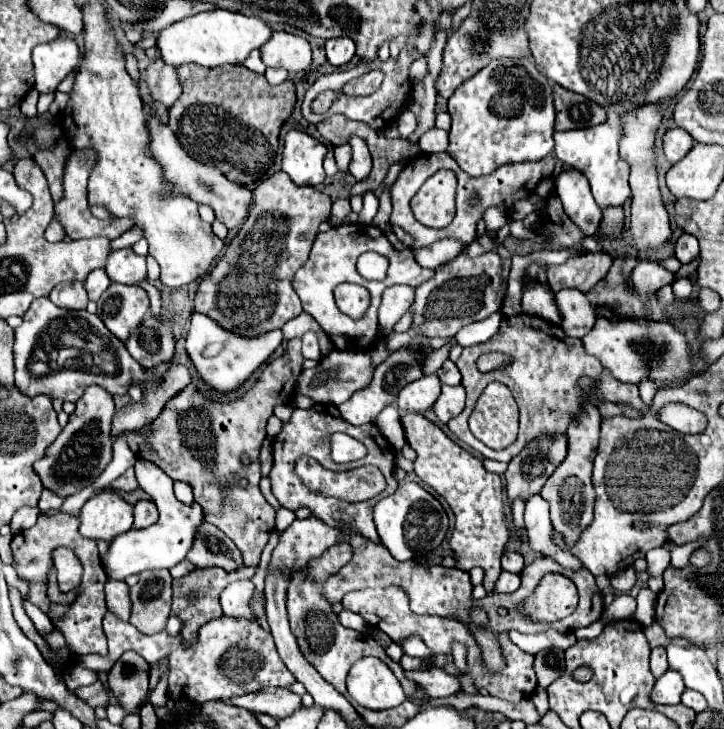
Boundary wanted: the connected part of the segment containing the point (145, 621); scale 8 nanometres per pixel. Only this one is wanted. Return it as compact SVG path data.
M148 570L138 574L138 584L130 588L130 624L142 634L158 634L170 616L172 576L168 570Z

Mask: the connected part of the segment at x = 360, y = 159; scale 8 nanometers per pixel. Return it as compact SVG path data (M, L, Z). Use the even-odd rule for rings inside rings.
M352 136L348 144L352 146L352 162L349 165L349 172L356 180L362 180L370 174L372 169L372 158L368 146L358 136Z

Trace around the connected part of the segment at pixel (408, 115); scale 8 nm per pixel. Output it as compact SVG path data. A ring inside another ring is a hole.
M402 110L398 116L398 132L402 138L408 138L416 130L416 116L410 110Z

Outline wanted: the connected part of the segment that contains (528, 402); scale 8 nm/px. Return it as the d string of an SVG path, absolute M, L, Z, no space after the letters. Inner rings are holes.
M516 314L510 318L502 320L500 332L490 338L484 344L476 344L470 348L464 348L462 356L456 362L458 370L462 372L462 386L466 388L466 408L462 410L460 416L452 418L448 422L448 428L470 448L478 450L484 458L494 458L494 460L502 460L502 462L510 462L510 458L518 456L522 452L522 448L526 448L530 442L538 440L540 436L560 436L566 432L568 428L568 416L578 416L580 410L586 408L588 398L592 400L592 404L598 408L600 416L618 416L625 415L630 418L638 418L643 416L642 412L638 412L628 404L616 404L606 402L600 404L600 400L596 400L596 380L602 374L602 364L594 358L588 356L584 352L584 344L578 338L568 338L560 326L556 324L548 324L546 320L542 320L540 316L530 316L530 314ZM484 352L500 352L510 356L510 366L500 366L488 374L482 374L476 370L476 360L484 354ZM582 376L588 376L592 380L592 392L588 396L588 392L584 392L578 384L578 380ZM490 382L502 382L506 384L512 394L516 396L516 404L520 408L520 432L518 438L512 446L494 452L492 448L484 446L478 438L474 438L474 434L468 428L468 418L474 410L474 404L478 400L478 396L482 394L482 390L486 388L486 384Z

